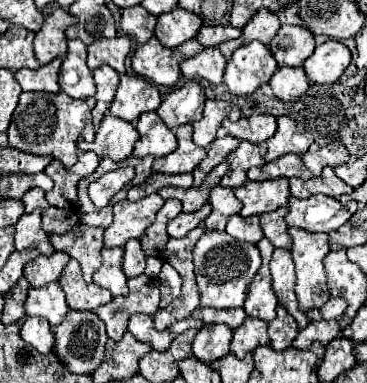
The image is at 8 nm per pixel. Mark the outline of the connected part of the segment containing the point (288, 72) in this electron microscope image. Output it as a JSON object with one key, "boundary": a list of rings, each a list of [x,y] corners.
{"boundary":[[[279,67],[269,81],[273,93],[281,101],[297,101],[301,95],[307,93],[309,81],[303,67]]]}

